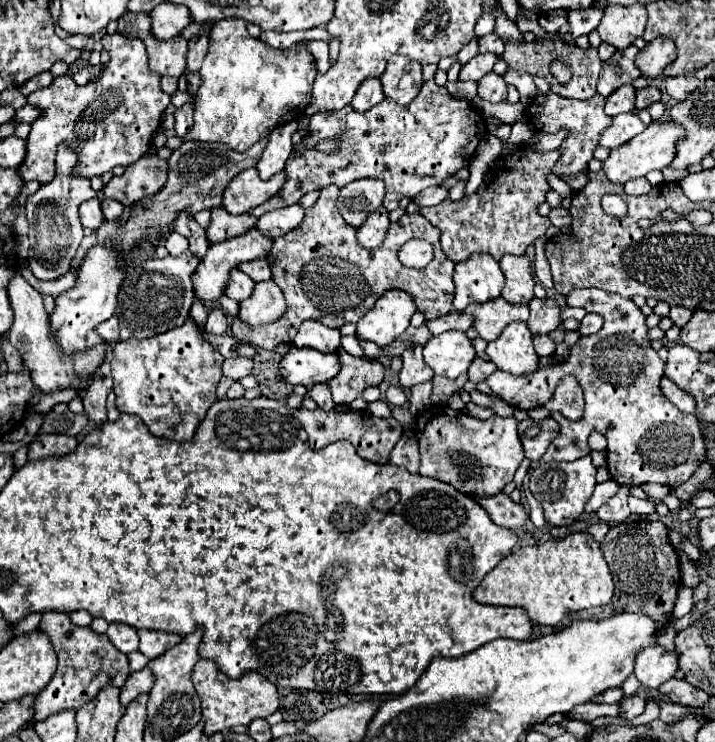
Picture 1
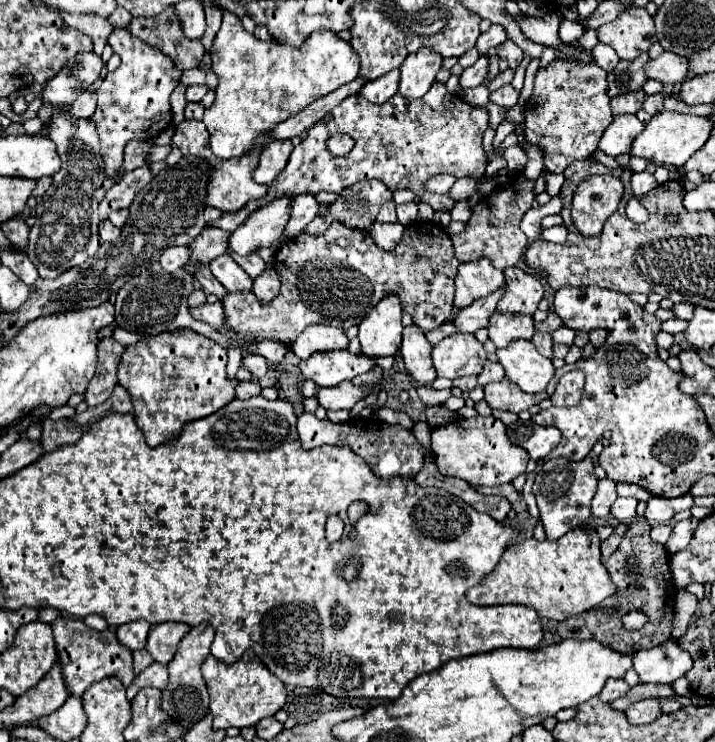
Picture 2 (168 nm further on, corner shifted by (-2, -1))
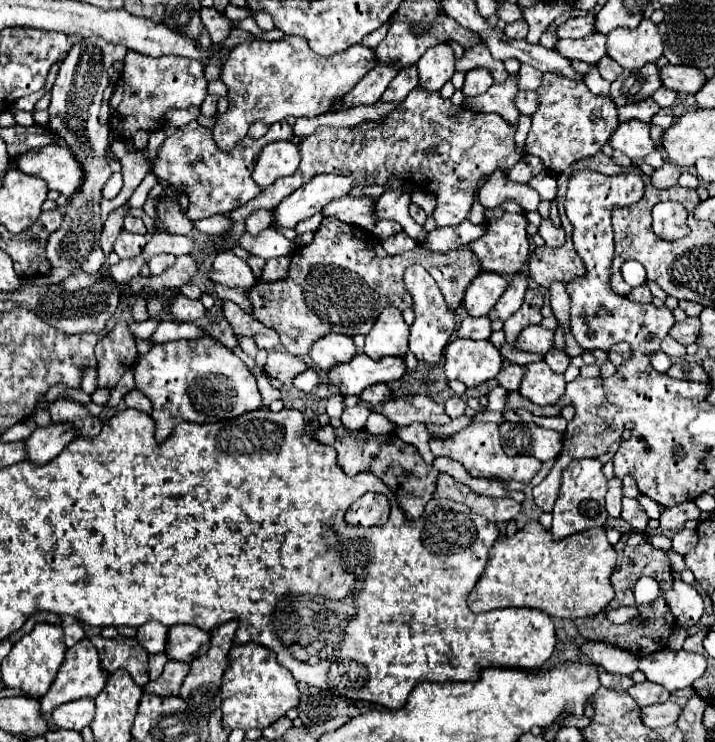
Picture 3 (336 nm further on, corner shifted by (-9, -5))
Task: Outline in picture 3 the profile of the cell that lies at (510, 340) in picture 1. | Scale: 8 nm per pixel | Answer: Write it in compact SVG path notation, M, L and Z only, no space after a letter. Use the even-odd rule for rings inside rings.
M536 361L526 365L526 373L518 391L538 405L552 405L564 395L564 387L564 375L558 375L548 369L544 361Z

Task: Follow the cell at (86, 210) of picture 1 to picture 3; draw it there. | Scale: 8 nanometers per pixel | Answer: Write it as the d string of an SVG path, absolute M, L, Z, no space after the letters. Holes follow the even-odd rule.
M122 231L114 243L114 253L120 257L120 259L128 259L128 257L136 257L142 253L146 245L146 237L144 235L136 235L136 233L128 233L128 231Z

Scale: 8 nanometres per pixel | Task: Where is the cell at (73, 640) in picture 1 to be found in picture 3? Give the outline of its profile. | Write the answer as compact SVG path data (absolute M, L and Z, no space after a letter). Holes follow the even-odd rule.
M102 635L90 637L90 643L98 649L100 657L100 667L108 675L126 669L134 683L144 687L148 683L148 651L138 645L136 639L132 637L114 637L106 639Z

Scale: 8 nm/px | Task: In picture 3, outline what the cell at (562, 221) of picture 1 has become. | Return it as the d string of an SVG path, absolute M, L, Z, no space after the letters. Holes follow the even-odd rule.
M550 217L542 219L542 223L538 227L538 233L546 239L546 245L550 245L550 247L560 247L564 243L564 229L556 227Z

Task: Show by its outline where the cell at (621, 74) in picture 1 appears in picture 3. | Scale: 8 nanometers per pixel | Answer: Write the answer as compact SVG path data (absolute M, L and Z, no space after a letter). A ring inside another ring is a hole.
M650 63L642 69L622 71L622 75L610 87L610 97L616 105L638 103L642 99L648 99L660 85L660 69Z

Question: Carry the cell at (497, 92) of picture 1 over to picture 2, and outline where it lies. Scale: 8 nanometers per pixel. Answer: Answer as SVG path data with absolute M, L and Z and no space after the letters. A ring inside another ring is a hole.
M505 85L505 87L501 87L501 89L497 89L495 93L491 93L489 95L489 99L493 101L493 103L497 103L497 105L501 105L501 107L513 107L515 103L517 103L517 99L519 99L519 93L511 87L511 85Z

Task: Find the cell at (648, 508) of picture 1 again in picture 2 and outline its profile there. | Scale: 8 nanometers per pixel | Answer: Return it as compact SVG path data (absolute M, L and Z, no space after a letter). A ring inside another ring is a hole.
M685 493L681 497L675 499L663 499L663 497L653 497L647 501L647 509L645 509L645 519L653 521L653 523L665 523L669 519L673 519L675 513L691 509L693 507L693 495Z

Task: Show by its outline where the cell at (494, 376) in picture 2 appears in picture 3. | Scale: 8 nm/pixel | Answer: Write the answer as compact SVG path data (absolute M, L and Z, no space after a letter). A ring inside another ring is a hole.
M506 365L500 369L498 373L498 383L500 387L508 389L508 391L516 391L518 385L520 385L520 379L524 375L524 365Z

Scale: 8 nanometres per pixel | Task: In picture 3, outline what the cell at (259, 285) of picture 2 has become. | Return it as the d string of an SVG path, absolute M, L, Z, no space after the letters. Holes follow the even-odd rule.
M290 255L282 259L268 259L264 265L264 271L260 275L262 283L274 283L282 281L288 275L288 265L290 265Z

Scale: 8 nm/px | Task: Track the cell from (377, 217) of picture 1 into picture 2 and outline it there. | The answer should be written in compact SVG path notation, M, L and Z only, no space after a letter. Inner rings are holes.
M373 223L369 233L381 249L393 251L397 247L397 243L401 241L403 231L405 231L405 227L401 223Z

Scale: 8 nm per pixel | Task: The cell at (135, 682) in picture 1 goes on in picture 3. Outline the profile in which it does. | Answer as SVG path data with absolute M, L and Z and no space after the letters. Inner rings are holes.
M168 661L162 675L156 681L150 681L150 683L144 685L144 693L156 693L160 697L178 695L186 673L188 673L188 663Z

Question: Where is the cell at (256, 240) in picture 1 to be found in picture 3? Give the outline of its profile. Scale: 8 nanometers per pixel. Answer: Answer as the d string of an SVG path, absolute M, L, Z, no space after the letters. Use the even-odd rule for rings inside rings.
M316 175L312 177L312 181L308 181L292 195L282 199L282 203L272 211L274 213L272 225L280 229L294 229L300 221L318 213L324 201L344 197L352 187L354 181L350 177Z

